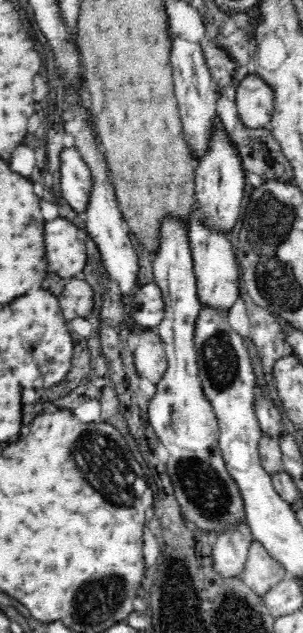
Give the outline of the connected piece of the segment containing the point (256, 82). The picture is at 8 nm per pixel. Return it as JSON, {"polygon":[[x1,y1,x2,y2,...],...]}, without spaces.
{"polygon":[[247,74,237,86,236,106,247,128,268,127,274,113,273,89,259,75]]}

